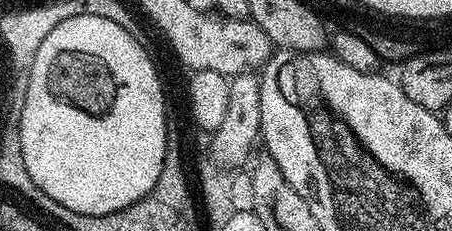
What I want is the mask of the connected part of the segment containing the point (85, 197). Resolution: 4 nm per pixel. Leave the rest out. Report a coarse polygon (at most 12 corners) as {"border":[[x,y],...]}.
{"border":[[71,16],[29,62],[29,177],[109,214],[161,176],[144,44]]}

